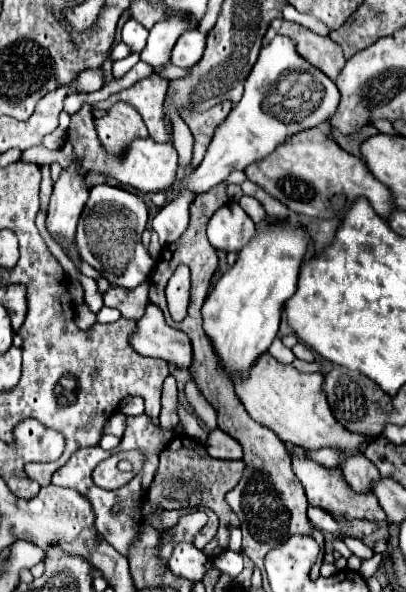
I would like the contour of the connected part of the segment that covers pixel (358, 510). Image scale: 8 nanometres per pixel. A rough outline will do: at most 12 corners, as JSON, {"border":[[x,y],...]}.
{"border":[[293,447],[309,505],[337,517],[387,523],[377,497],[353,493],[339,469]]}

